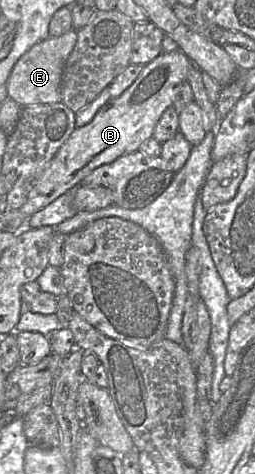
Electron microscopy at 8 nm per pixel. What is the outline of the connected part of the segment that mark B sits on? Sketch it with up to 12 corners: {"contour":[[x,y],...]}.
{"contour":[[161,53],[77,127],[20,208],[26,221],[96,168],[139,151],[188,81]]}

